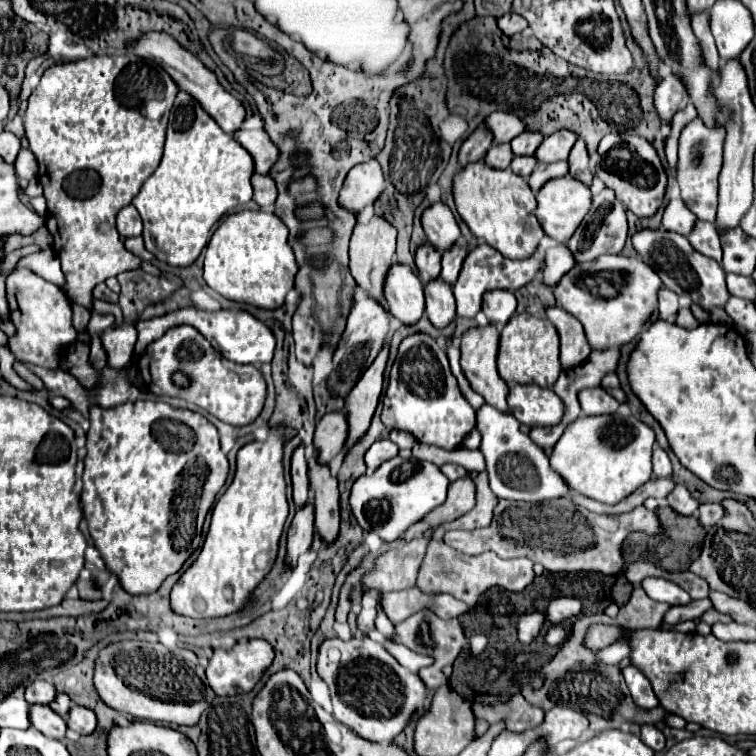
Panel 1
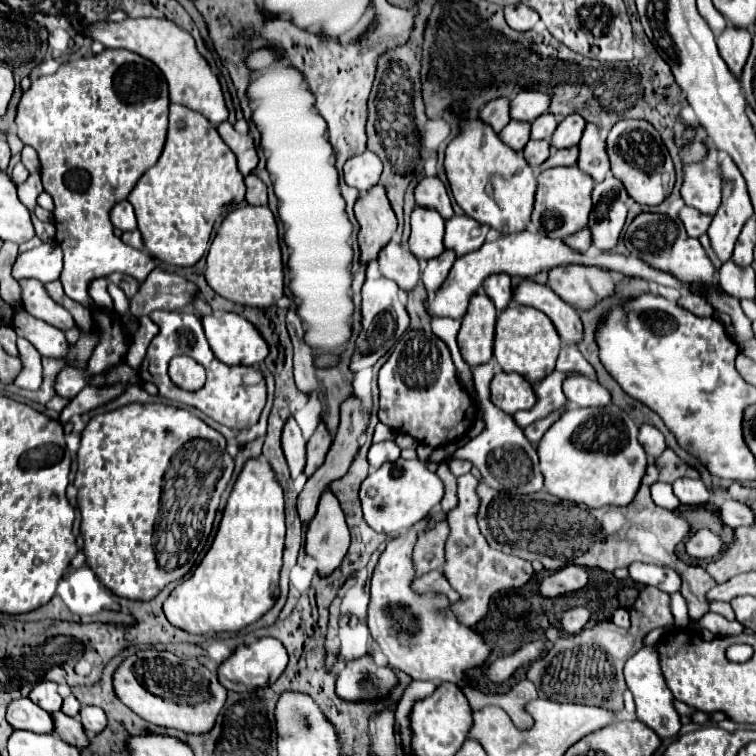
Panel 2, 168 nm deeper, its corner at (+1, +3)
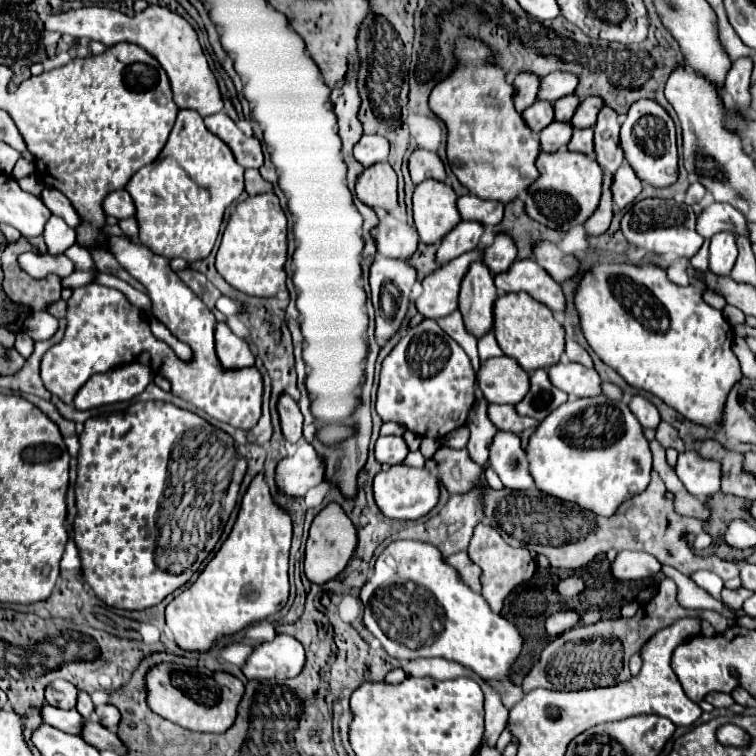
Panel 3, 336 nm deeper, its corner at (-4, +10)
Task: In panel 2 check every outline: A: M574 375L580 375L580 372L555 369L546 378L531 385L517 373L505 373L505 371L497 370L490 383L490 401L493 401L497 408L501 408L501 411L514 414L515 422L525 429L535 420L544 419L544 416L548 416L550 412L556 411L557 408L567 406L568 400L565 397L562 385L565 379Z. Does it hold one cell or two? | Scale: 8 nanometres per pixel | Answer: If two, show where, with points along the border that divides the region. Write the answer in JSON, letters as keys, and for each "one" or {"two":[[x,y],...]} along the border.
{"A":{"two":[[532,385],[536,395],[536,402],[528,409],[522,409],[513,413]]}}

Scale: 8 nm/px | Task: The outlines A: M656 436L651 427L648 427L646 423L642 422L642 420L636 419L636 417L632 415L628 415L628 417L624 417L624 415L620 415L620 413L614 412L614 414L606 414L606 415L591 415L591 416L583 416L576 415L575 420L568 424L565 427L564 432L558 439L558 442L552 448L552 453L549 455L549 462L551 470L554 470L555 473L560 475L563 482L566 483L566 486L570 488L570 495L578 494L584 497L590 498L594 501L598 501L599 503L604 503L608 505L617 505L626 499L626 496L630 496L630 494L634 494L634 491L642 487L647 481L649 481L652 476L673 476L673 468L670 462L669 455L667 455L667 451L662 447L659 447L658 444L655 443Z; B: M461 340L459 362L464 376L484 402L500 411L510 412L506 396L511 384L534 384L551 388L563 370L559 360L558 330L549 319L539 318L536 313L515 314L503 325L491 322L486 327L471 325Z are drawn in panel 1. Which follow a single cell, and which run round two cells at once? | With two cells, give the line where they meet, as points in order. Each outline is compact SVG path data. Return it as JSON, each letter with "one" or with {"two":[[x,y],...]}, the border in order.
{"A":{"two":[[655,443],[650,460],[653,475]]},"B":{"two":[[500,325],[496,353],[496,370],[508,386]]}}

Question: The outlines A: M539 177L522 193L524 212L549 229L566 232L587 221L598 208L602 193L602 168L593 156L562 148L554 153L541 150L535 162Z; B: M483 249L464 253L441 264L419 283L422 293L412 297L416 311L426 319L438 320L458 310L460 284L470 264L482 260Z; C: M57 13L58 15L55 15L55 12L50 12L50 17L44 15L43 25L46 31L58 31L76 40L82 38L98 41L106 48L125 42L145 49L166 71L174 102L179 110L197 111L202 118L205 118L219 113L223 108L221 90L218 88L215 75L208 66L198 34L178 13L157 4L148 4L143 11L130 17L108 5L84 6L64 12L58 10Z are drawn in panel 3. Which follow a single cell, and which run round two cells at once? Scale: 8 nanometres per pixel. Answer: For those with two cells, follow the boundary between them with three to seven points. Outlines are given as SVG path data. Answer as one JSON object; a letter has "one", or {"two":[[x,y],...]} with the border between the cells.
{"A":"one","B":"one","C":"one"}

